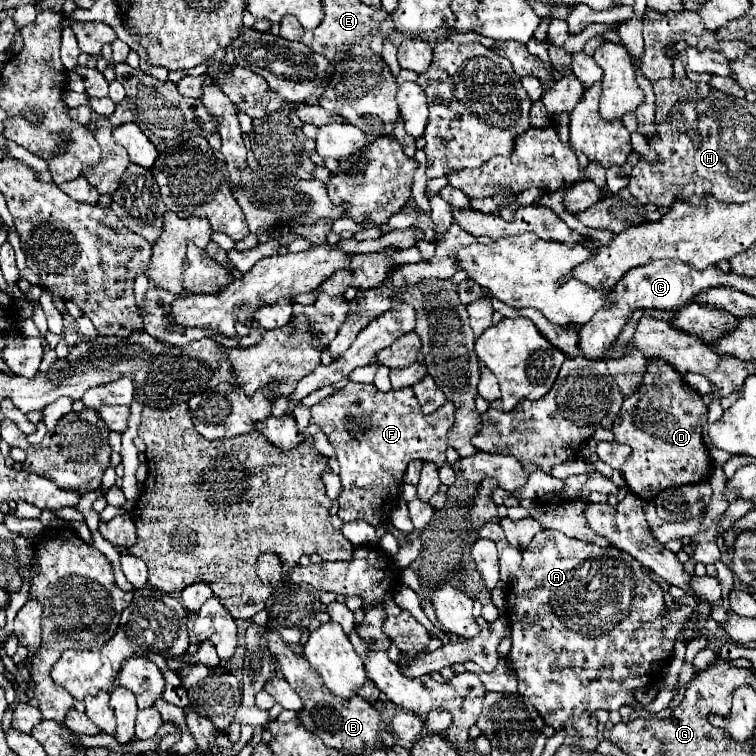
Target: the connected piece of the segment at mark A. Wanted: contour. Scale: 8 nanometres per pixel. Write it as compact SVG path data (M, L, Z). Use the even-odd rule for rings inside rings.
M542 530L538 532L532 542L526 546L524 550L524 560L514 576L514 580L508 584L508 598L506 598L506 612L508 612L508 620L512 626L512 648L508 654L510 666L518 676L518 692L528 696L528 700L532 702L532 706L536 706L538 714L544 718L544 722L548 726L552 726L554 730L564 730L570 736L580 734L580 738L596 738L596 710L618 710L620 706L630 706L634 704L634 690L644 688L648 684L654 684L658 680L658 676L664 670L666 660L670 660L670 654L674 650L674 642L676 636L682 628L682 624L692 616L692 608L682 608L682 610L668 610L664 604L664 594L660 584L656 584L650 578L648 568L644 568L638 560L632 560L632 556L628 556L626 552L620 552L618 548L602 548L590 542L580 542L580 540L572 540L560 532L552 532L552 530Z

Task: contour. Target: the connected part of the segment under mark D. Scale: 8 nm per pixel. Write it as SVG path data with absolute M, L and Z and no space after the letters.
M662 360L648 362L644 386L624 398L622 410L612 426L616 442L632 448L632 454L622 464L622 474L628 488L642 500L652 500L664 488L708 480L712 460L702 442L706 418L708 408L704 406L702 396L690 388L672 366Z

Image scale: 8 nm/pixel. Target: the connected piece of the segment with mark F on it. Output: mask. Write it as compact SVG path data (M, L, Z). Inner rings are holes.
M348 382L342 390L334 392L332 396L320 400L310 408L310 422L320 426L320 430L328 436L330 444L336 450L336 458L340 462L340 480L342 480L342 492L340 492L340 510L338 518L346 524L352 520L364 520L372 526L386 526L386 532L396 536L400 544L408 540L404 532L396 530L390 522L390 510L396 506L400 498L400 486L402 476L406 472L406 466L410 460L422 460L422 462L434 462L438 468L446 462L446 432L454 424L454 404L446 402L444 406L436 408L432 414L422 414L420 404L412 392L412 388L400 388L390 392L376 390L374 384L356 384Z

